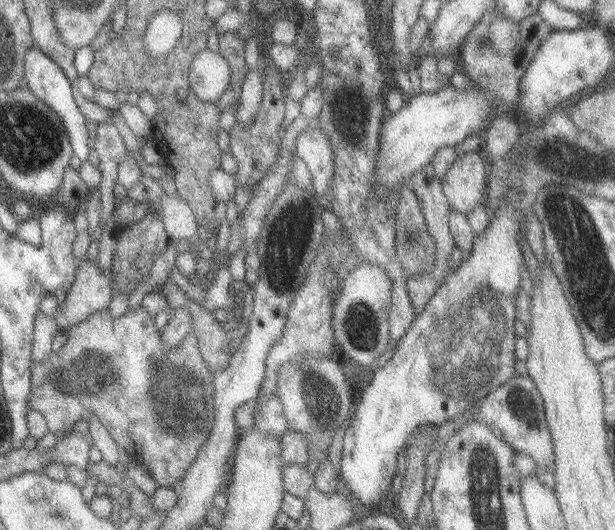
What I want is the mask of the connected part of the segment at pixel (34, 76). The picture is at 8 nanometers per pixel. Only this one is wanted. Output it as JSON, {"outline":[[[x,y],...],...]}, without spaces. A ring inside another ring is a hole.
{"outline":[[[32,48],[24,53],[22,59],[22,76],[26,82],[25,89],[32,93],[42,104],[45,104],[60,119],[60,124],[66,136],[68,137],[70,148],[74,158],[78,158],[80,162],[86,161],[88,156],[88,146],[86,145],[87,128],[85,127],[86,119],[82,113],[78,111],[78,107],[74,103],[70,90],[70,81],[56,63],[48,58],[45,54]]]}

